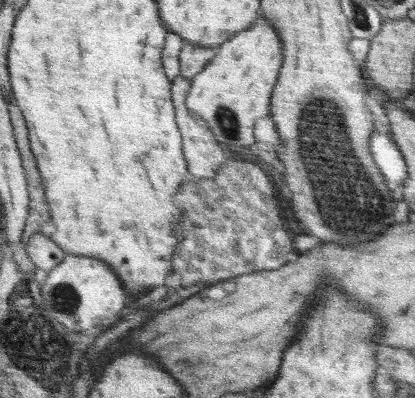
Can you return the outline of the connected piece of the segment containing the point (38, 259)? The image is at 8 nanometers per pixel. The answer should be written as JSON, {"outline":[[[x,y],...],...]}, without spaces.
{"outline":[[[42,233],[32,235],[32,238],[26,242],[25,250],[30,261],[44,272],[49,272],[58,266],[66,256],[56,243]]]}

